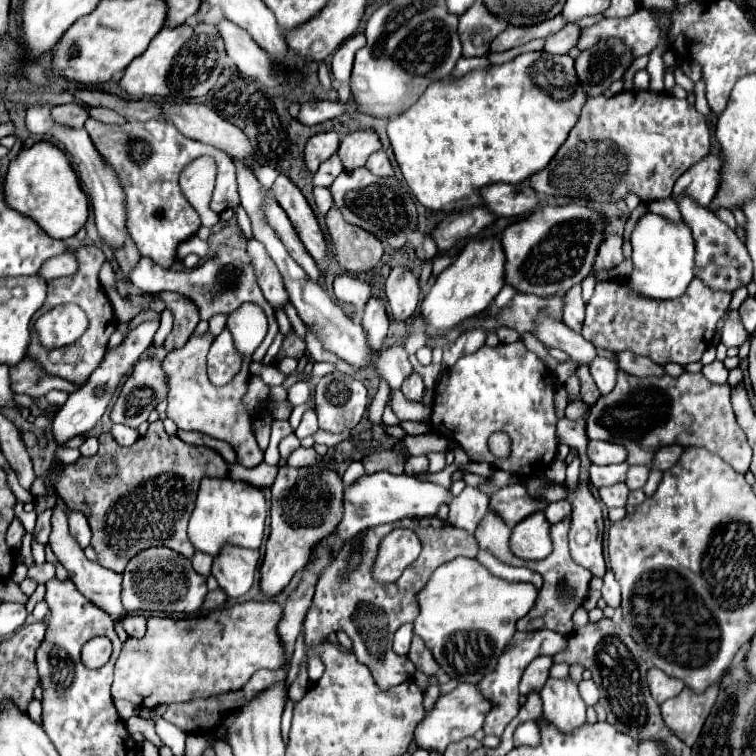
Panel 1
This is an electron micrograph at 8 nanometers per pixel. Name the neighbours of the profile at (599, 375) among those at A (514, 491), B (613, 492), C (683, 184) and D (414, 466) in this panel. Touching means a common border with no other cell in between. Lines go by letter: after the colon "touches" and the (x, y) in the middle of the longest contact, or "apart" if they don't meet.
A: apart
B: apart
C: apart
D: apart

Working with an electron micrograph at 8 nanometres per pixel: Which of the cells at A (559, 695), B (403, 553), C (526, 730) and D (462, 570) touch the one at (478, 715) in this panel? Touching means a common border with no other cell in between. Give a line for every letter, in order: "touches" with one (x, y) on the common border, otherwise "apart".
A: apart
B: apart
C: apart
D: touches (468, 683)

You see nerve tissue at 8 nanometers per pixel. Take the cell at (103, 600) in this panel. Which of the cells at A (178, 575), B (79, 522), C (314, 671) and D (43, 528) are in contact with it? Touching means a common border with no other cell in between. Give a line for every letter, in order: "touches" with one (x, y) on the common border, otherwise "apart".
A: touches (120, 594)
B: touches (72, 536)
C: apart
D: touches (51, 525)

